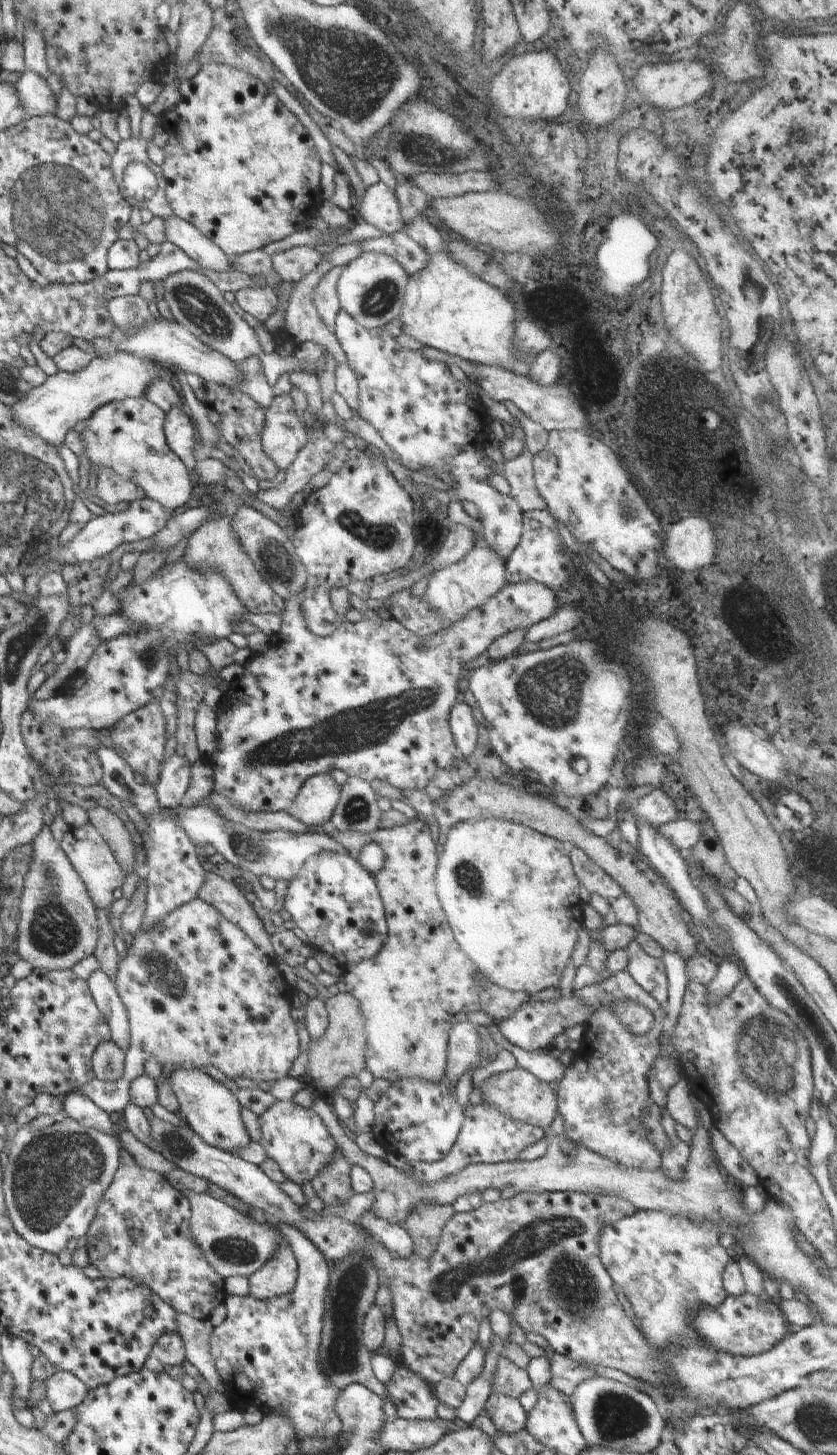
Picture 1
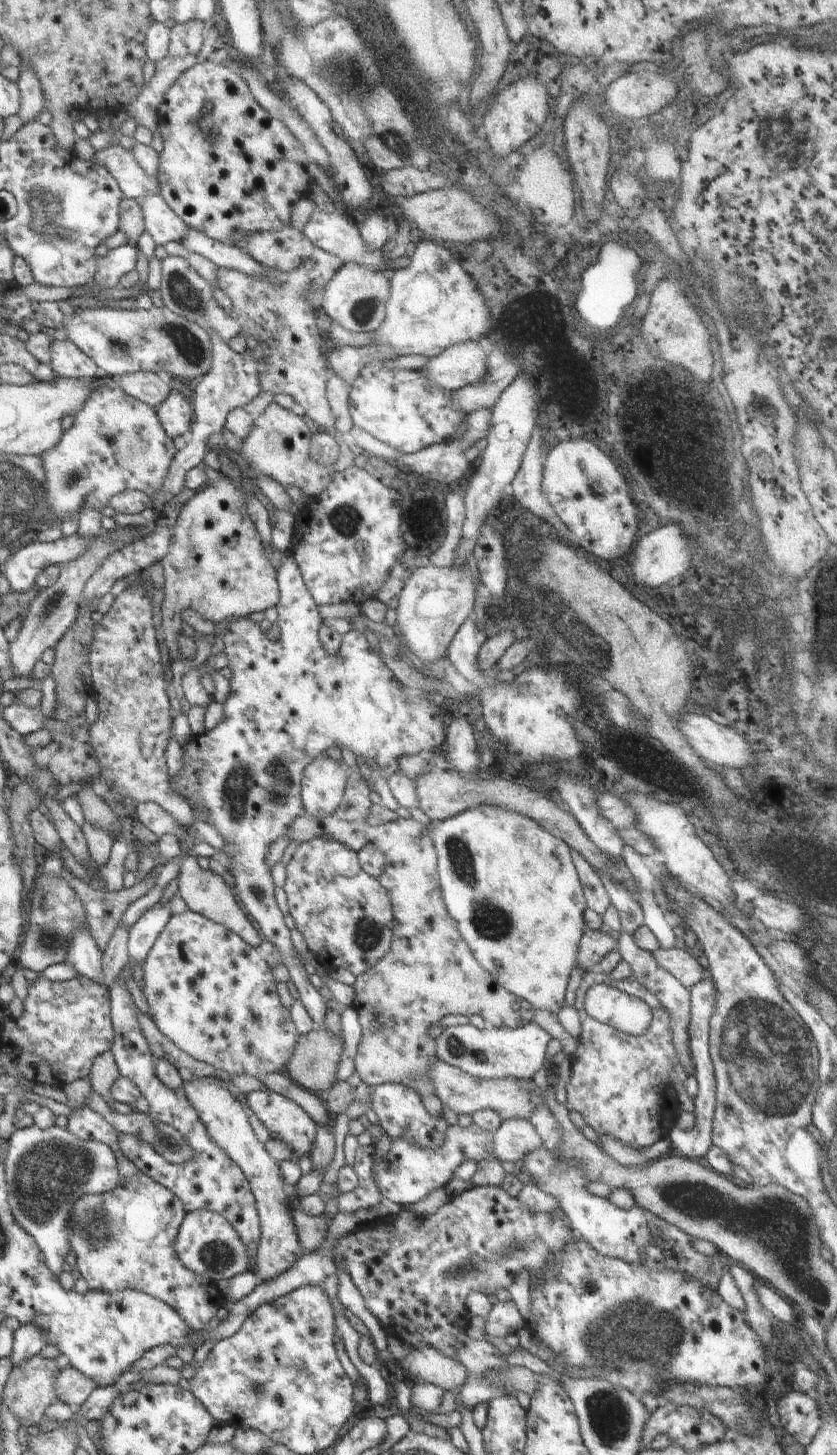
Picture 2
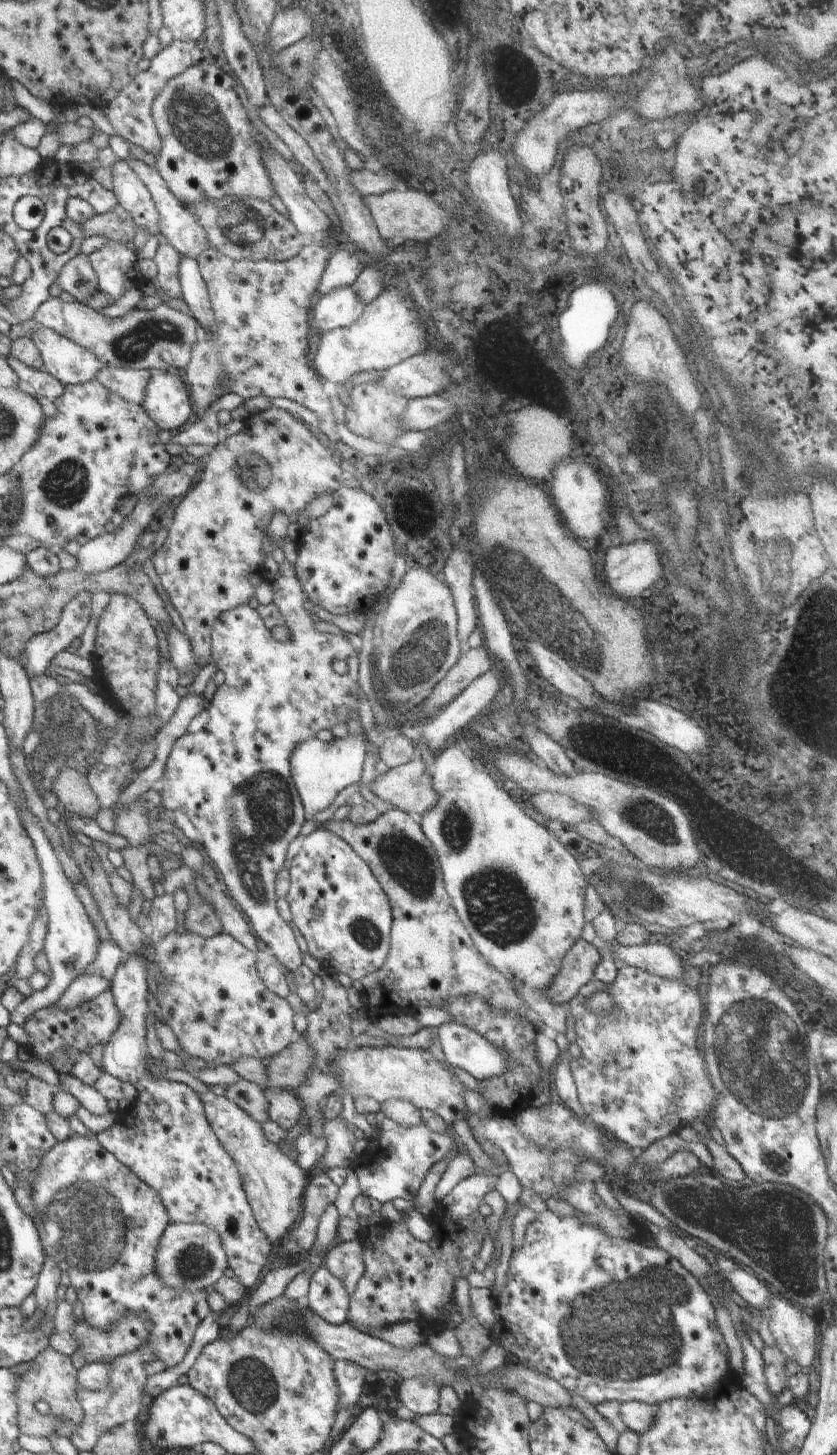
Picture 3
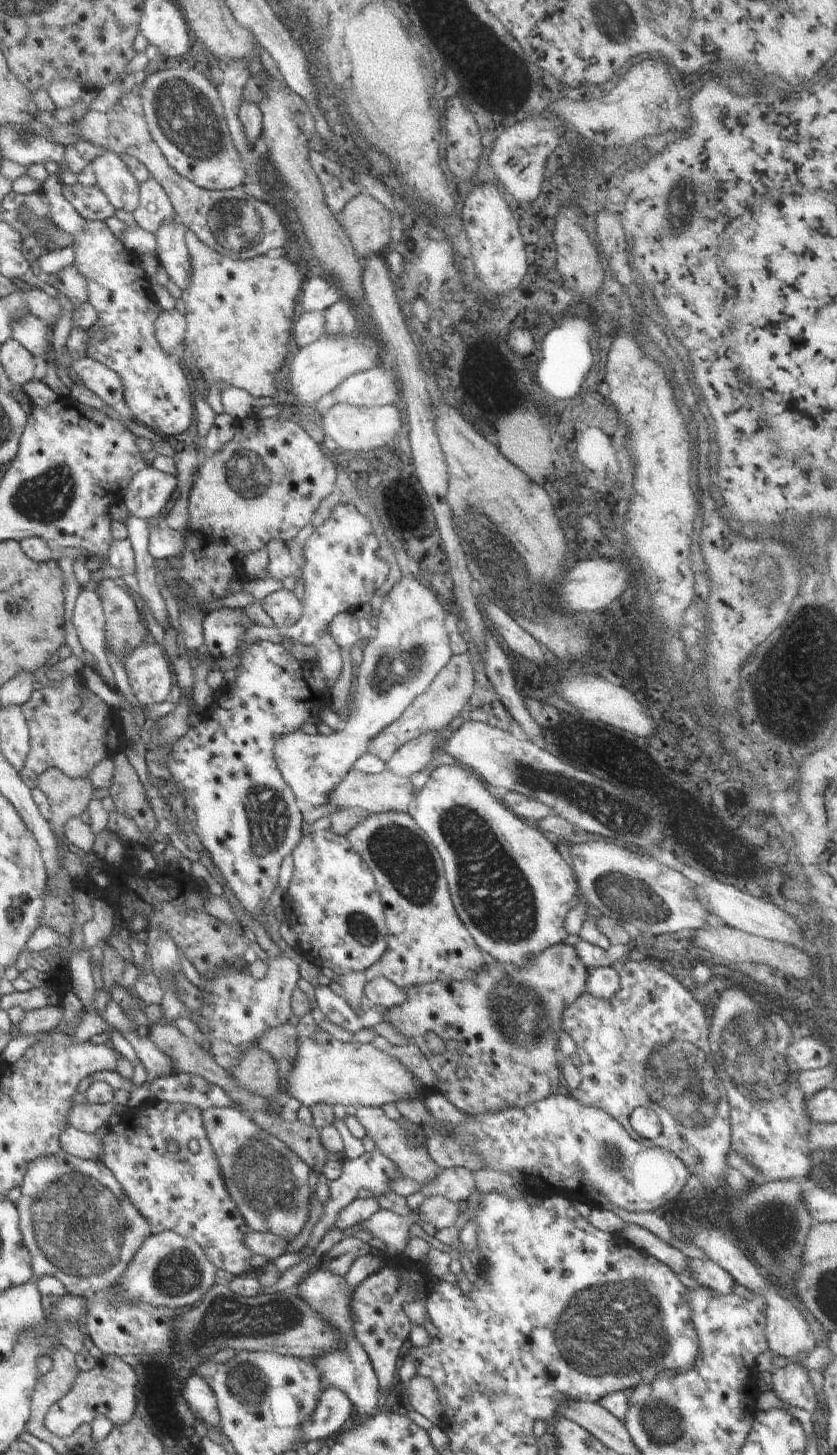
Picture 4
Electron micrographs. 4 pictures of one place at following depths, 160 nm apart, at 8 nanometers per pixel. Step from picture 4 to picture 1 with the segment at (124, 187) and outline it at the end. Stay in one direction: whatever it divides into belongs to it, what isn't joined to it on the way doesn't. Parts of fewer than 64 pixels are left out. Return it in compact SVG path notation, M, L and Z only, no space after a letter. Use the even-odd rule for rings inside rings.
M175 215L169 216L168 218L161 218L164 222L164 234L166 241L178 246L191 260L198 262L201 269L208 268L213 272L229 272L232 271L232 261L228 258L214 242L210 242L204 234L200 234L192 224L188 224L184 220L176 217Z

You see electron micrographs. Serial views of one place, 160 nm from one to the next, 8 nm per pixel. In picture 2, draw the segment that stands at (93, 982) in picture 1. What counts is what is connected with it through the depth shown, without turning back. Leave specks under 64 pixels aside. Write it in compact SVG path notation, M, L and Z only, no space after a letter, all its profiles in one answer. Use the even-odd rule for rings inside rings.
M74 930L66 946L66 960L64 964L72 969L75 975L86 976L92 982L100 983L102 978L102 950L98 948L96 940L86 930Z

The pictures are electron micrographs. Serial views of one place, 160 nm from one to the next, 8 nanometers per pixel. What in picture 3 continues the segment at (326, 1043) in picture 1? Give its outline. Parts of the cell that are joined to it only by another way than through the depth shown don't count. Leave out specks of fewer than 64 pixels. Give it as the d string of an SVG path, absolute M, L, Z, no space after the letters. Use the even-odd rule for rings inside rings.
M301 1037L279 1054L263 1061L268 1076L265 1089L278 1088L295 1092L310 1074L315 1059L316 1052L312 1052L310 1044Z

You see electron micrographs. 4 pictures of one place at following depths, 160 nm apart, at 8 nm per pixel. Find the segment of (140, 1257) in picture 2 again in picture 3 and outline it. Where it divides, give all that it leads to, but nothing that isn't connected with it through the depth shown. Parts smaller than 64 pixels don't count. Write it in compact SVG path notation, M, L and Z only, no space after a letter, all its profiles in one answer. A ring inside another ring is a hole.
M88 1132L86 1136L74 1133L68 1140L57 1143L56 1146L44 1154L44 1158L40 1160L36 1168L36 1178L34 1178L34 1186L32 1186L32 1202L34 1202L34 1214L36 1214L36 1224L34 1226L42 1244L42 1252L44 1252L45 1257L52 1256L56 1260L61 1274L68 1276L69 1284L74 1286L76 1294L80 1296L84 1319L90 1326L93 1329L108 1332L119 1321L119 1318L126 1313L147 1313L153 1322L153 1328L151 1329L149 1340L144 1345L150 1345L155 1351L157 1360L164 1362L167 1368L180 1364L192 1345L197 1327L211 1312L207 1302L209 1291L201 1289L192 1293L186 1290L169 1288L166 1287L166 1284L162 1284L162 1280L158 1278L158 1274L154 1274L154 1256L156 1256L156 1250L158 1250L158 1242L160 1242L160 1236L164 1234L166 1226L169 1226L166 1208L162 1206L158 1194L150 1186L142 1182L136 1174L132 1174L130 1168L126 1168L124 1164L118 1162L106 1150L102 1150L102 1146L100 1146L95 1135Z

